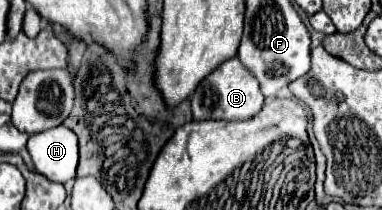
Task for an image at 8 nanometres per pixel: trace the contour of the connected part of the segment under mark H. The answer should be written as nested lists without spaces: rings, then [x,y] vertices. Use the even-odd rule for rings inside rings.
[[[60,125],[28,139],[28,153],[34,169],[48,181],[66,183],[74,179],[78,165],[78,141],[74,133]]]

